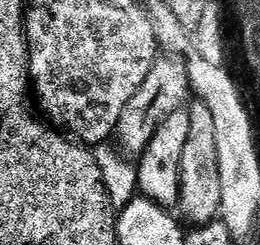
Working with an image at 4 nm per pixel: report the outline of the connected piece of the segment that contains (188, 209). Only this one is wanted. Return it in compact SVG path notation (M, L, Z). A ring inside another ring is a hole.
M193 101L187 107L190 133L182 152L180 191L178 192L178 218L185 227L195 228L217 221L222 204L222 180L218 168L218 136L214 128L214 112L206 103Z

